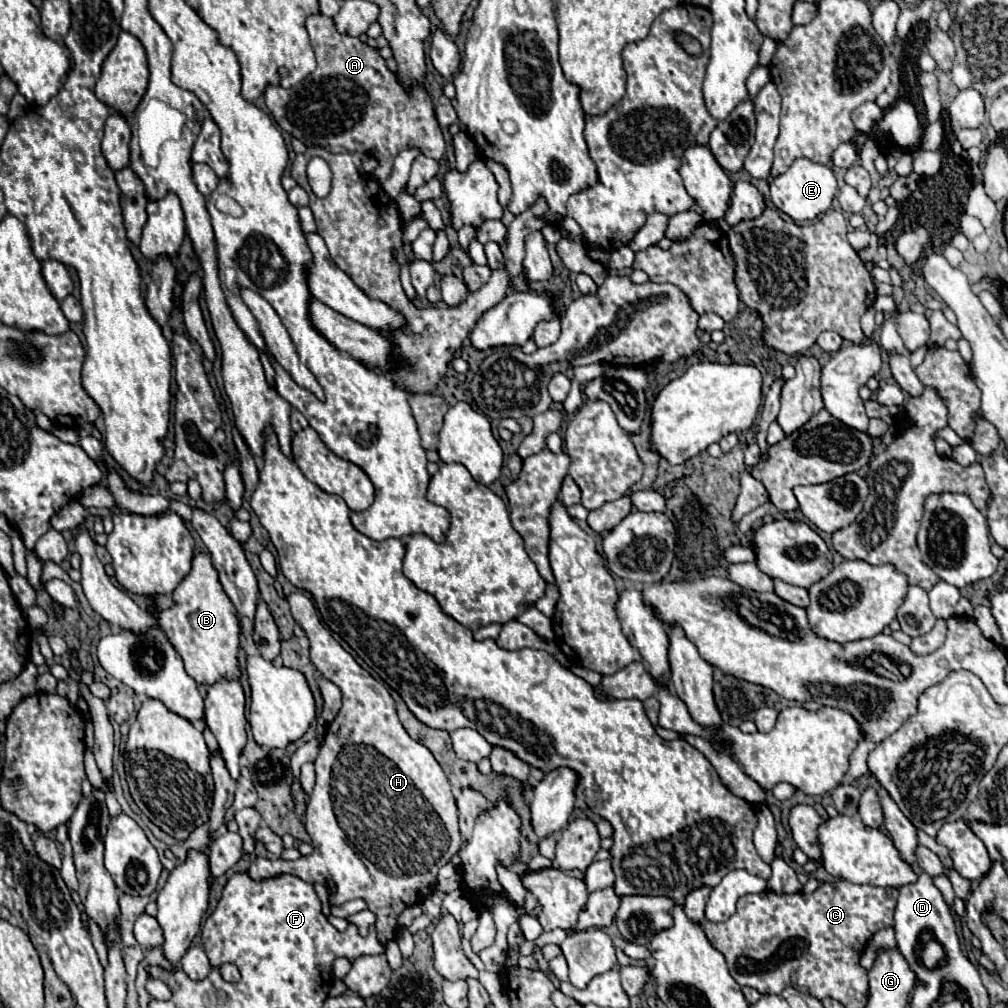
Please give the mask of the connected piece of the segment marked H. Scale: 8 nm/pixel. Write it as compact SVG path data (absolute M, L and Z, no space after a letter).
M293 593L287 597L291 605L293 619L303 627L311 643L313 665L341 689L343 705L329 725L329 731L321 743L321 751L315 759L317 783L311 793L305 829L313 839L315 851L297 861L285 859L265 859L257 857L249 867L253 879L277 877L281 873L291 873L307 883L325 883L333 879L337 885L331 903L345 903L351 899L363 899L367 909L375 913L377 935L381 945L393 941L399 933L397 919L409 905L419 905L427 899L437 885L437 871L441 865L453 861L461 847L461 835L457 825L457 805L451 793L451 785L431 751L419 741L411 739L401 725L395 709L395 701L387 687L373 679L361 665L331 637L331 633L321 623L315 605L303 593Z

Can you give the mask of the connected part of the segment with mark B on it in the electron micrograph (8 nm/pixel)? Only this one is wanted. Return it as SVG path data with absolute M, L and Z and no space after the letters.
M197 553L193 557L193 569L189 577L171 595L175 607L163 611L157 619L159 627L165 629L169 641L181 653L187 673L197 683L213 685L217 677L239 677L237 667L237 647L239 647L239 619L237 611L227 597L219 573L213 567L209 553Z

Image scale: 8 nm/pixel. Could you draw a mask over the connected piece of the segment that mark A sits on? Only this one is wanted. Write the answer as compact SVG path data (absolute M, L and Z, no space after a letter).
M311 15L307 31L317 57L317 69L311 79L291 89L269 85L265 91L265 103L281 129L301 139L307 147L319 145L331 153L373 151L379 159L379 167L373 171L377 181L389 177L393 159L403 149L417 147L437 161L443 157L445 139L435 119L431 97L423 87L399 85L379 49L371 49L357 37L341 35L333 19L325 15Z

